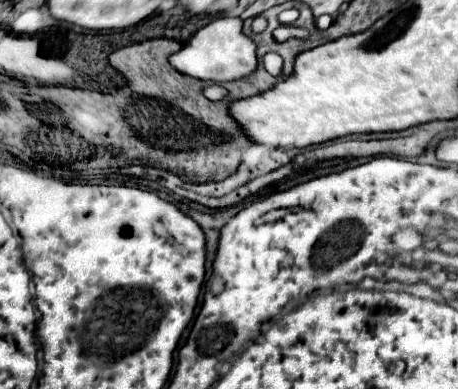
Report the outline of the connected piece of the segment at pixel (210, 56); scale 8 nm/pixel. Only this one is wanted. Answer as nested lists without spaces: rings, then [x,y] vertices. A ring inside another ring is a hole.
[[[239,17],[215,19],[203,29],[199,29],[177,53],[169,55],[169,63],[183,75],[201,79],[201,81],[237,81],[249,77],[257,69],[257,45],[243,33],[243,21]]]

